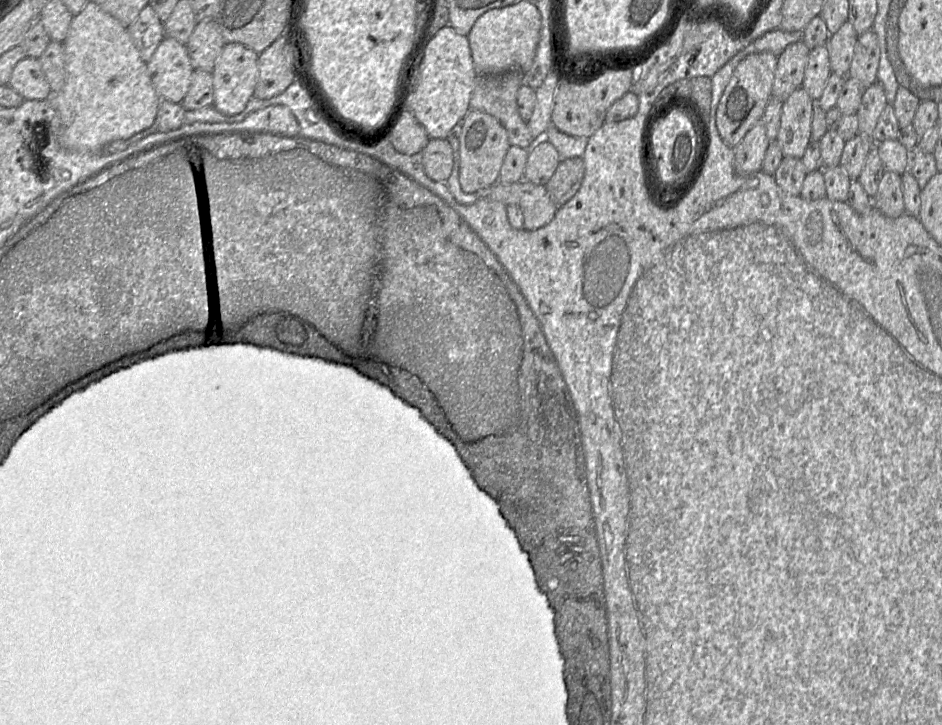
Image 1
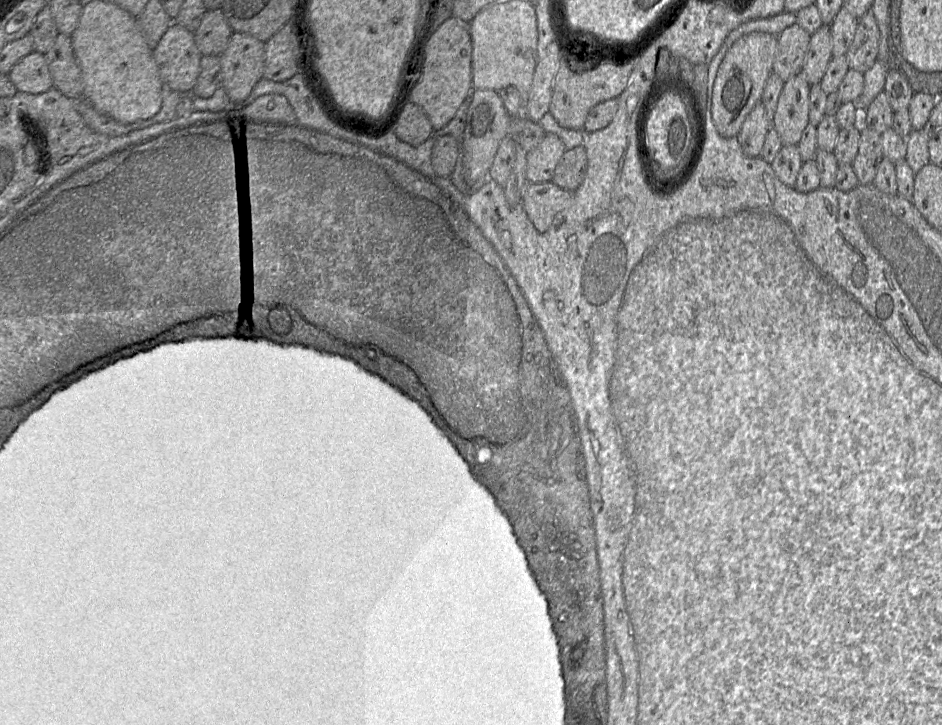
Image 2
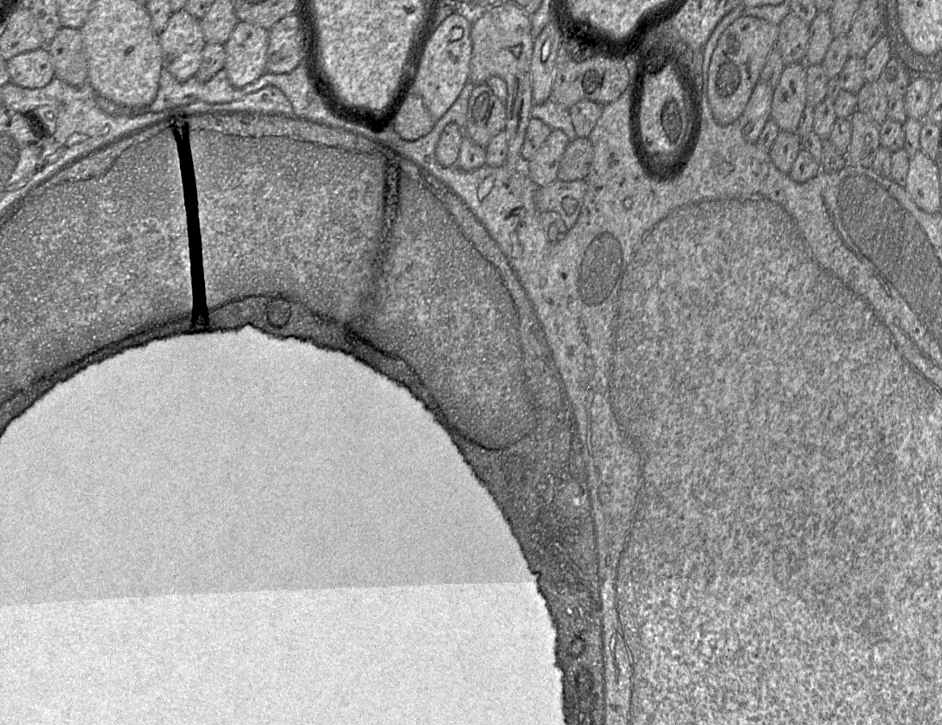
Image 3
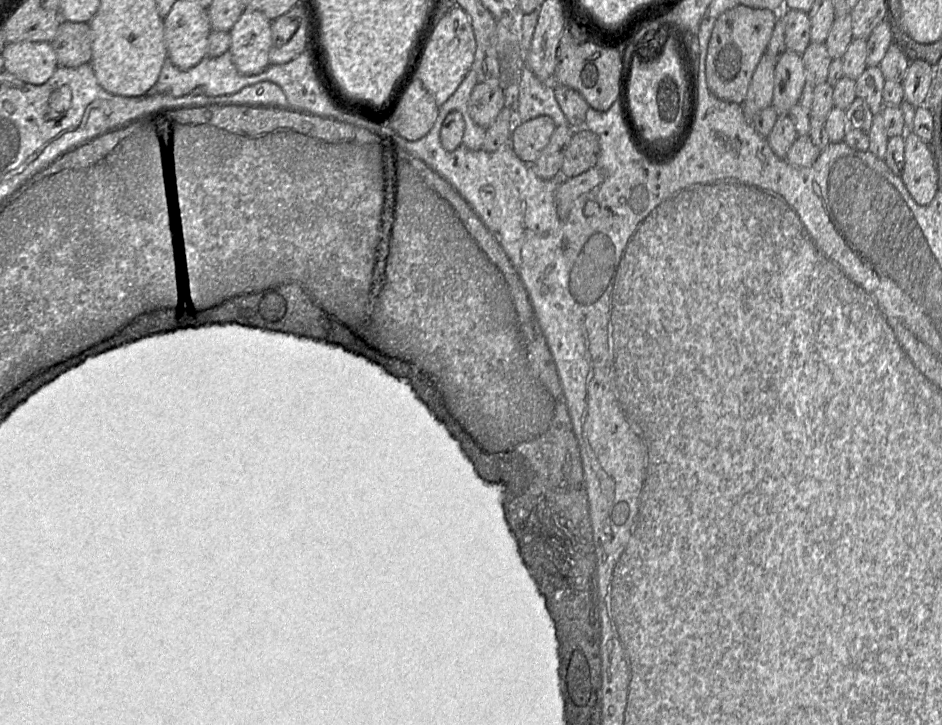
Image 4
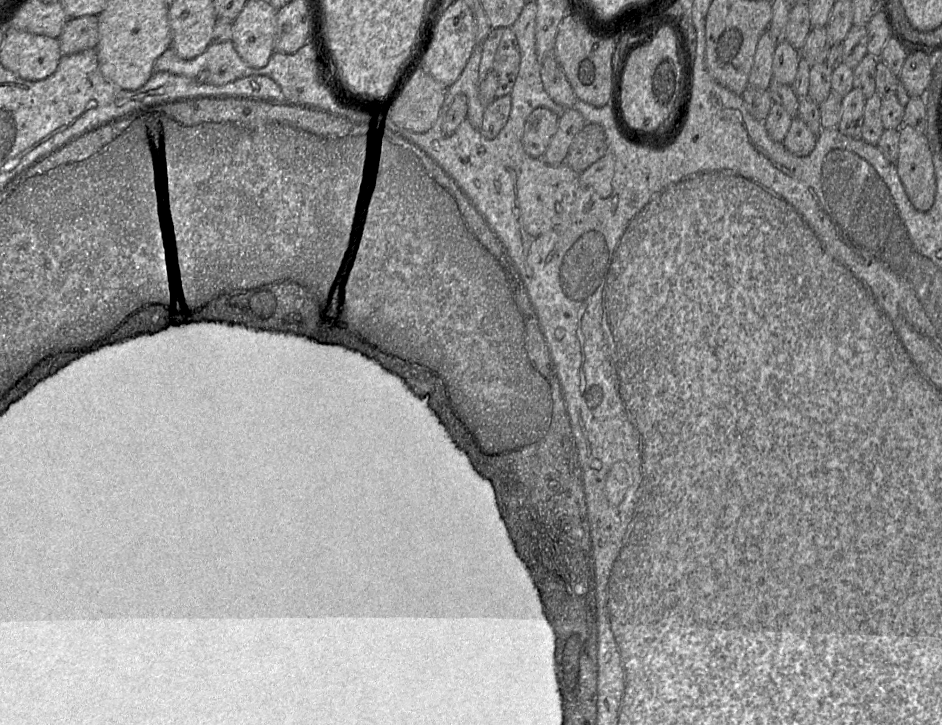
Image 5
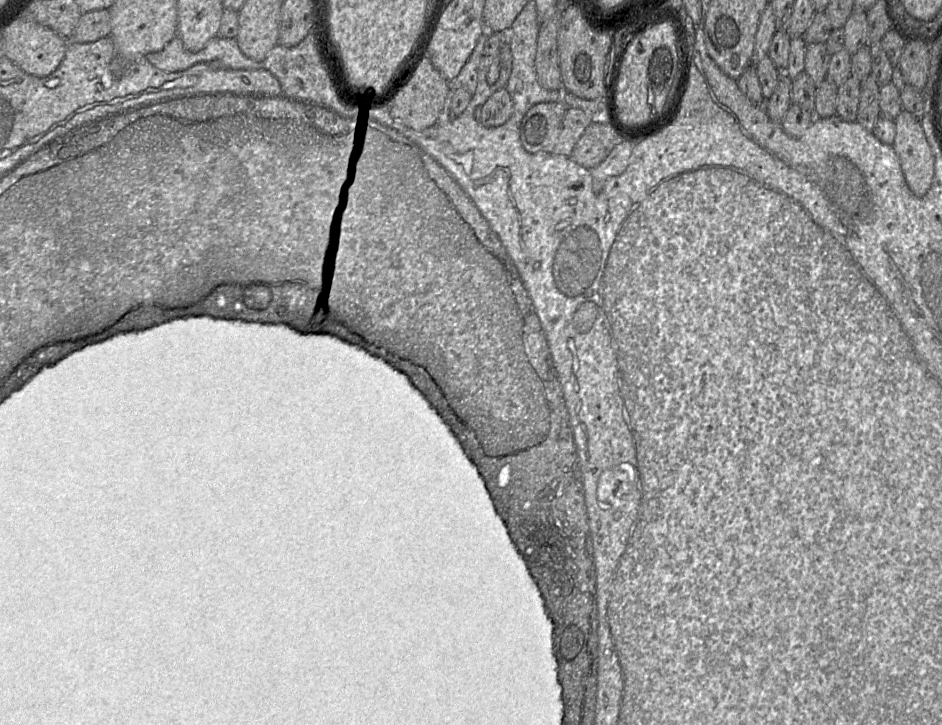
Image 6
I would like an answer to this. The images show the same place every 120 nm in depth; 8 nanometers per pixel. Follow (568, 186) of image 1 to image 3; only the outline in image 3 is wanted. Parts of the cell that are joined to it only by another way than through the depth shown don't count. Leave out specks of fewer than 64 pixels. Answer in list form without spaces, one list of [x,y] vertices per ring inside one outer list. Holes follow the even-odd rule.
[[[576,137],[569,141],[560,162],[558,180],[585,180],[592,160],[593,146],[589,138]]]

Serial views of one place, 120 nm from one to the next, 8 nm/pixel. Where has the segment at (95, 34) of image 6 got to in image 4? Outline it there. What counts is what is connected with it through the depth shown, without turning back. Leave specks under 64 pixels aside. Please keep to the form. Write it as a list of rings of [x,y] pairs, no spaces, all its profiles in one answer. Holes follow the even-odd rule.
[[[61,20],[51,42],[58,66],[76,68],[90,63],[92,57],[92,33],[89,23]]]

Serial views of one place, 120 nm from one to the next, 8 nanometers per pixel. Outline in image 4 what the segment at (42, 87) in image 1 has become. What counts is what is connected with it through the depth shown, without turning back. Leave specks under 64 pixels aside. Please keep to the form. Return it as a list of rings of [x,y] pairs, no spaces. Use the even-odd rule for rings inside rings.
[[[49,42],[6,43],[1,52],[4,70],[25,83],[42,85],[58,67],[55,50]]]

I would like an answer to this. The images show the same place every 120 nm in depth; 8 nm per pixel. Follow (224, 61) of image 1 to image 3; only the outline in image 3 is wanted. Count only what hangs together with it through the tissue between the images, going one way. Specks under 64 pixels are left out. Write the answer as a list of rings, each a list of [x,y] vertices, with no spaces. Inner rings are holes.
[[[238,22],[224,47],[224,69],[233,87],[243,88],[267,72],[268,30]]]

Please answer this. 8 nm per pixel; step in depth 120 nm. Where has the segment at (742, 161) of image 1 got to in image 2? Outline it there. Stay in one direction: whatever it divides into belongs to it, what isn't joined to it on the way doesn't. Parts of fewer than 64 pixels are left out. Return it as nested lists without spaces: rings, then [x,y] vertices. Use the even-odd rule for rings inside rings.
[[[758,100],[747,115],[737,136],[743,152],[749,157],[761,157],[771,122],[762,100]]]

